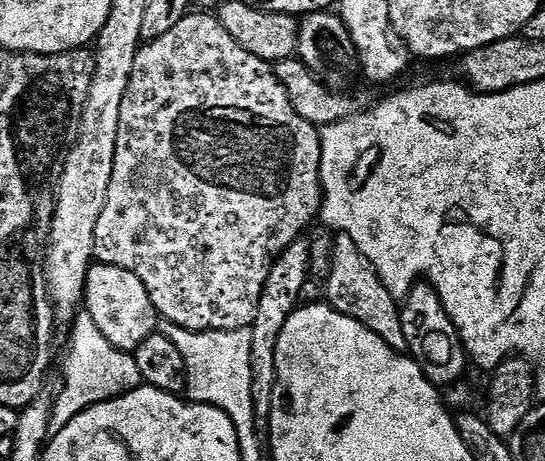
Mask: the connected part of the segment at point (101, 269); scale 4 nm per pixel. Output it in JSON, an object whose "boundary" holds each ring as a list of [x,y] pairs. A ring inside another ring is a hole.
{"boundary":[[[95,262],[86,274],[86,293],[84,296],[85,314],[96,321],[100,333],[116,345],[116,349],[133,352],[149,335],[158,330],[160,316],[152,305],[152,297],[148,297],[148,289],[136,273],[128,273],[128,269],[120,269],[116,265]]]}

